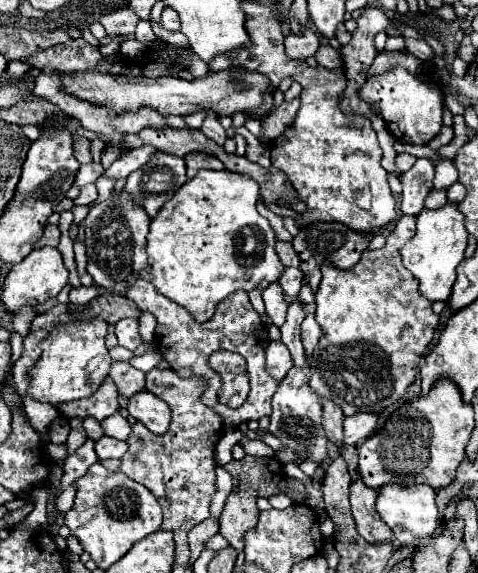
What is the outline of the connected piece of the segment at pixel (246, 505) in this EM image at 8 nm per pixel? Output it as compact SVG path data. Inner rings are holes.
M247 454L243 460L231 460L229 464L225 464L225 470L233 476L233 492L229 494L227 502L225 502L225 508L221 512L221 528L219 528L219 534L223 538L227 538L229 546L241 554L245 544L243 544L243 536L245 532L249 532L249 528L253 528L257 524L257 518L259 518L259 510L255 506L255 500L259 496L263 498L269 498L273 494L279 494L281 488L279 488L279 482L285 478L283 474L283 468L279 464L279 460L275 458L259 458L259 456L251 456Z

